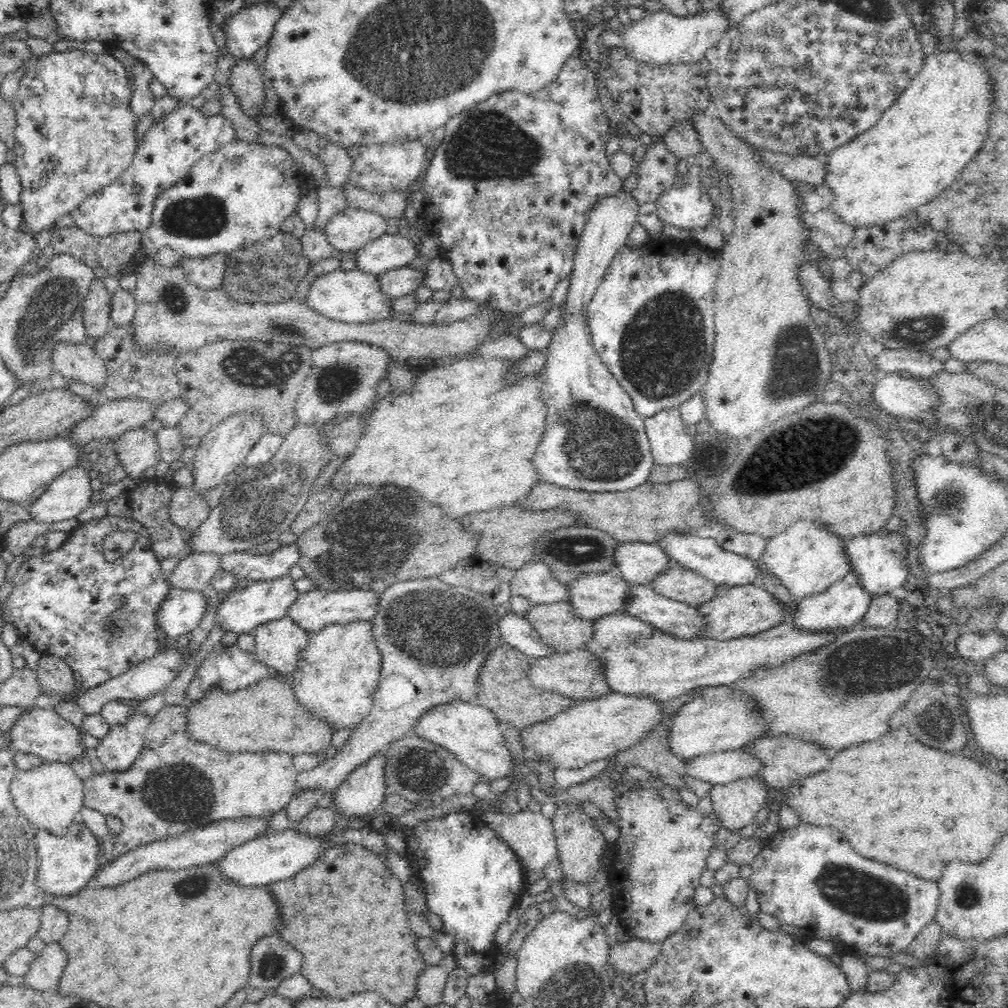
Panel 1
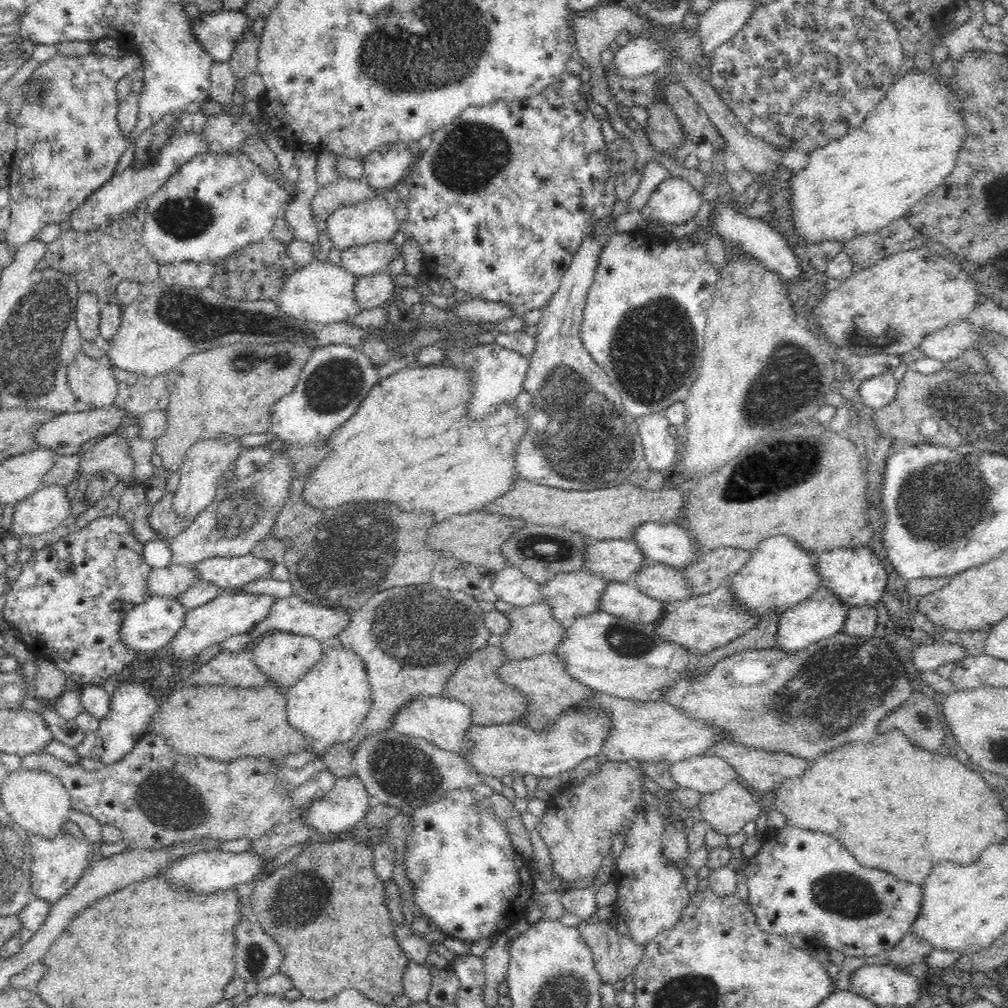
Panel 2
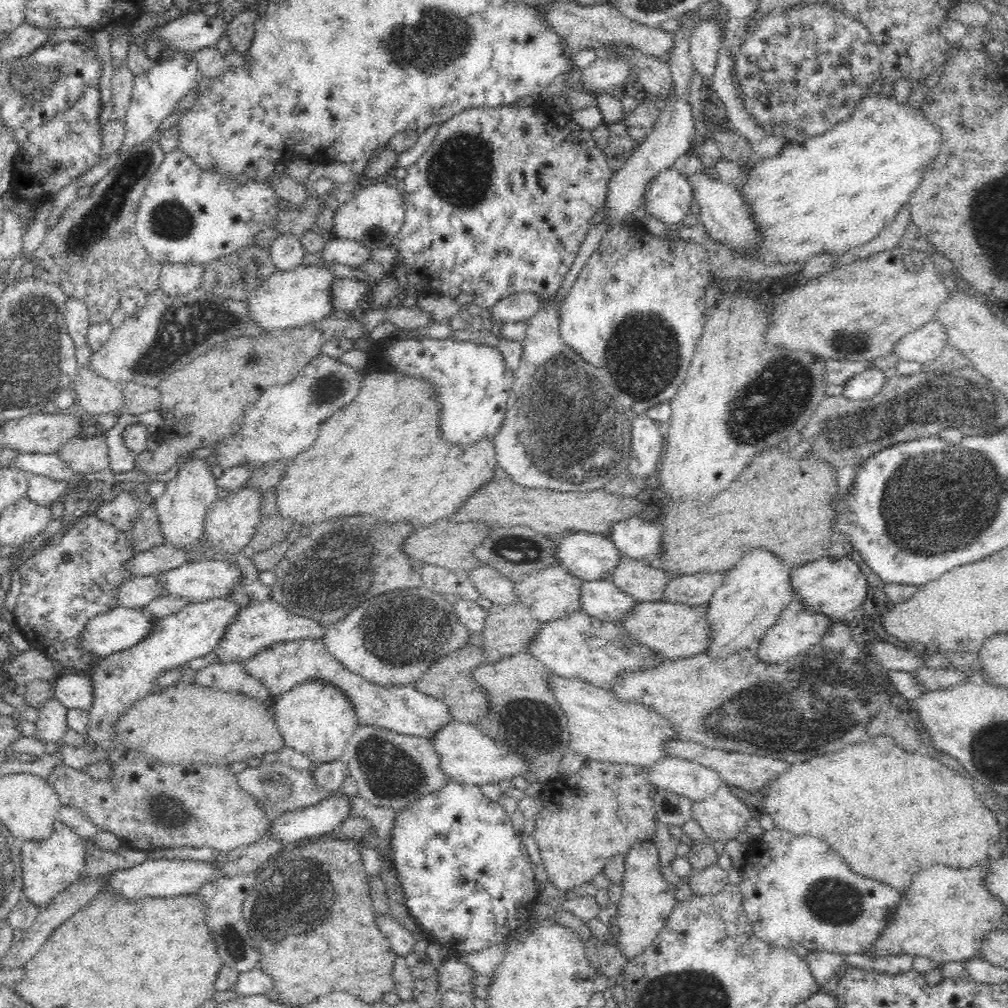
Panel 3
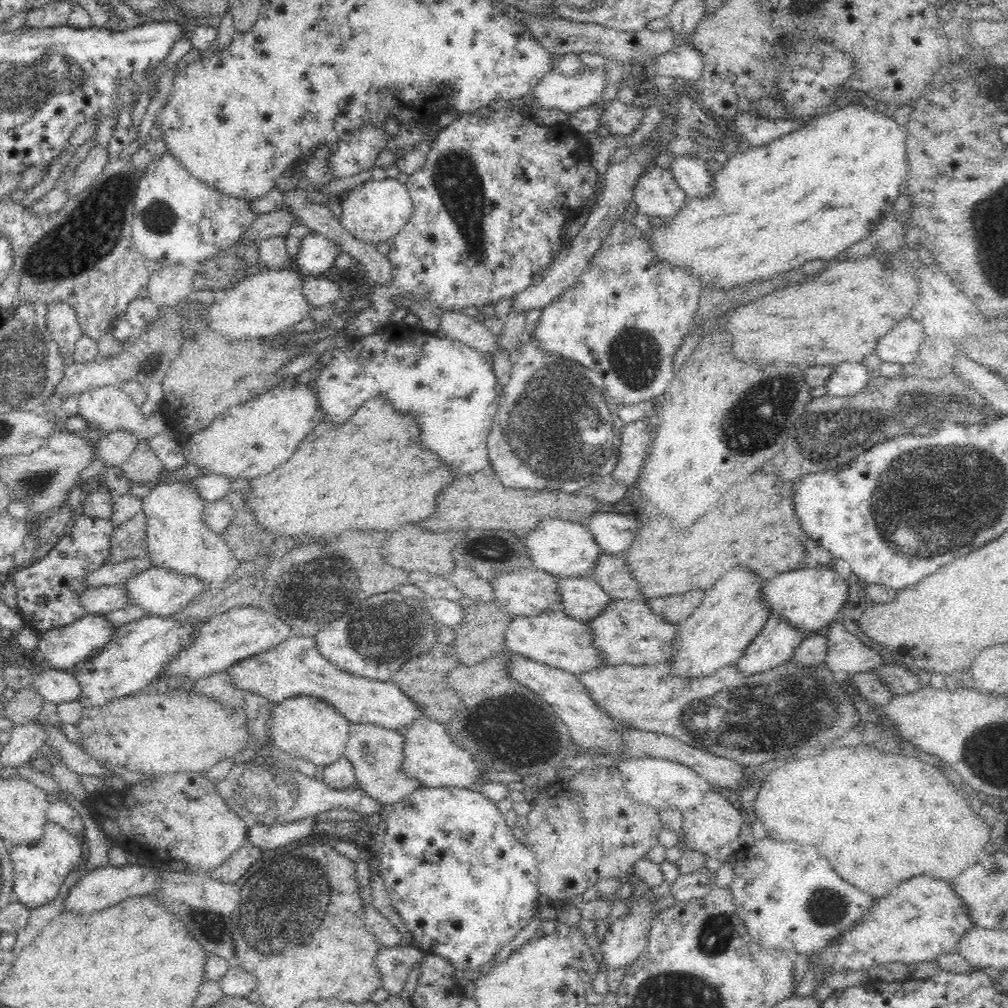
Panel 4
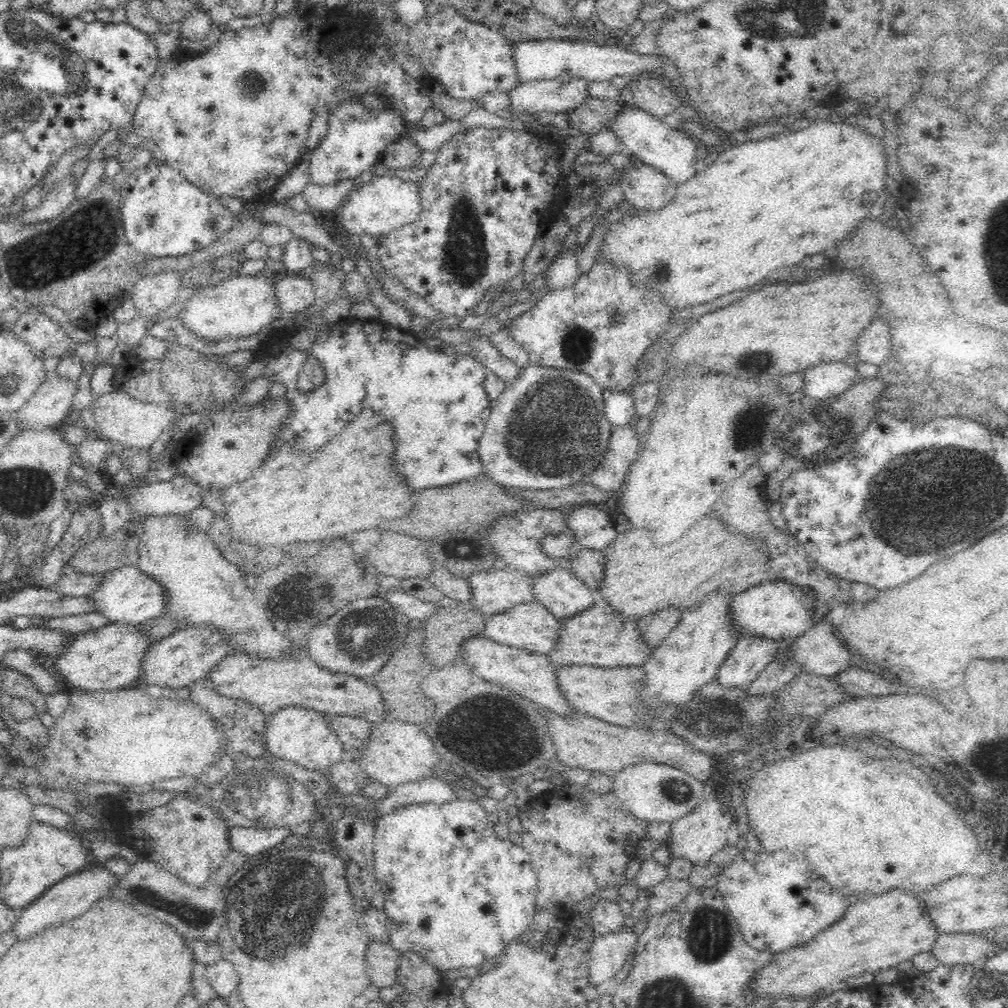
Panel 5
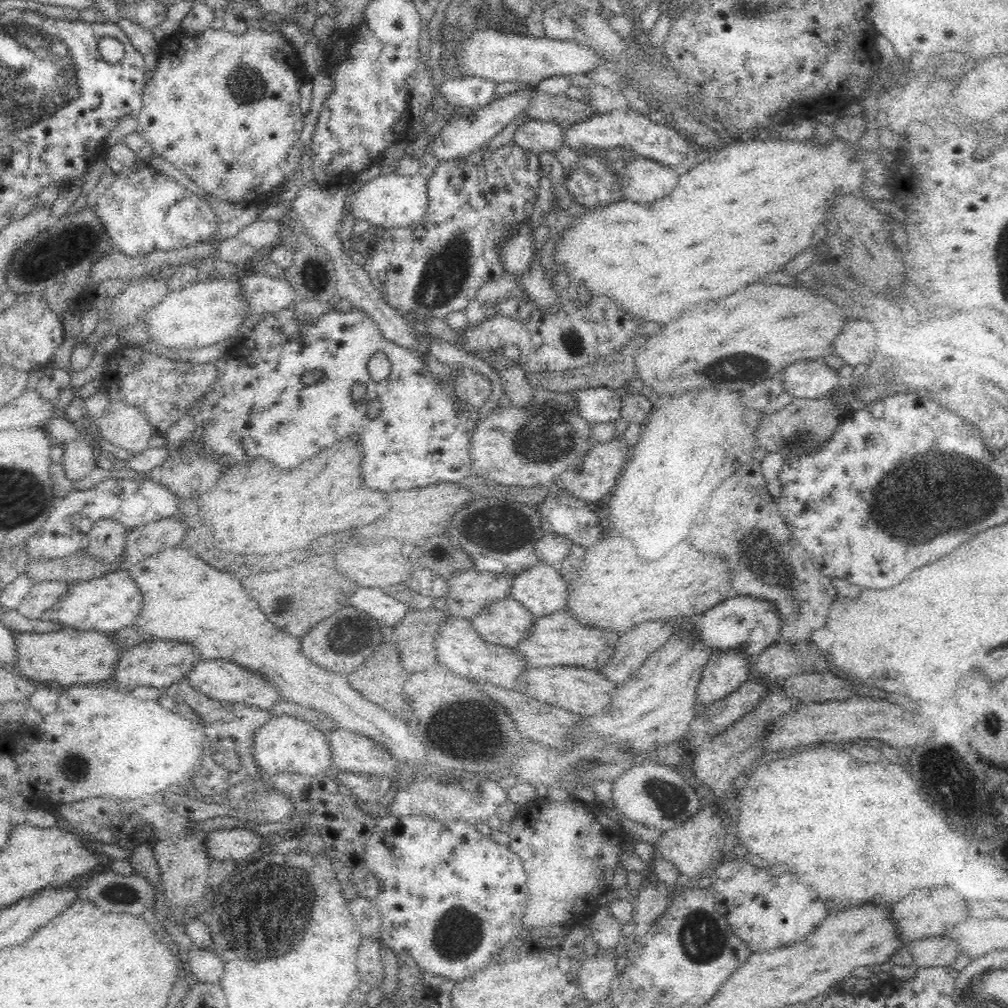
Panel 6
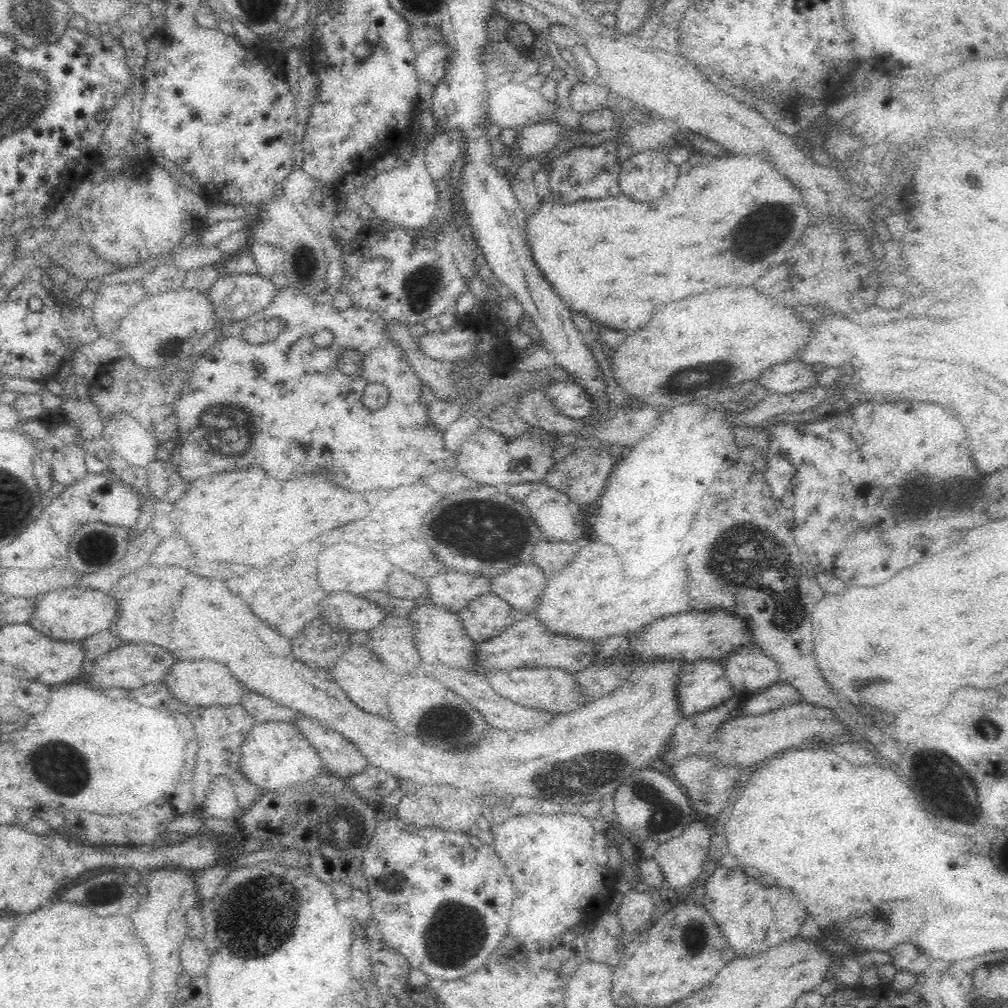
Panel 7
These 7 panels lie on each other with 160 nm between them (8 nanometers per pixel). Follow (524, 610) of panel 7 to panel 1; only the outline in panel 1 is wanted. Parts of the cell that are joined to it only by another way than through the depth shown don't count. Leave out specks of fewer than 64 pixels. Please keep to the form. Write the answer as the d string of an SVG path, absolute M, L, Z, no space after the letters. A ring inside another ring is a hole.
M632 585L627 602L625 613L678 638L692 639L705 629L700 609L666 598L649 585Z

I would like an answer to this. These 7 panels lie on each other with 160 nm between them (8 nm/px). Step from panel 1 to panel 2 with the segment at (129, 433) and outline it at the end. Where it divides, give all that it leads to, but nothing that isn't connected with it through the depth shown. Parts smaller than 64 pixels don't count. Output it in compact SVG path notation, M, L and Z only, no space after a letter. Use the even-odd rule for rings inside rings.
M108 434L82 454L79 471L88 476L108 471L118 476L119 481L130 484L137 475L135 466L127 437Z

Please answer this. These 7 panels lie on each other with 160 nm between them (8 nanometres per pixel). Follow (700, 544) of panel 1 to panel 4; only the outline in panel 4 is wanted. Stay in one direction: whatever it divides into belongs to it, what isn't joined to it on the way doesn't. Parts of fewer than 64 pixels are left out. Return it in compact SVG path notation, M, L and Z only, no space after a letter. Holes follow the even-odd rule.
M594 513L588 522L589 531L603 552L621 556L636 536L636 516L630 514Z

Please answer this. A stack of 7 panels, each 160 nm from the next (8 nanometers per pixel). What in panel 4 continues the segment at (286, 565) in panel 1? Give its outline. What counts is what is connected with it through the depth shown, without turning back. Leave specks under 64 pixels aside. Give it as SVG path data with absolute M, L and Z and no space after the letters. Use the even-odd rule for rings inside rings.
M152 567L137 572L126 579L123 589L127 590L129 604L138 607L150 616L168 617L188 606L187 604L198 595L206 591L207 586L203 580L195 576L184 576L174 570Z

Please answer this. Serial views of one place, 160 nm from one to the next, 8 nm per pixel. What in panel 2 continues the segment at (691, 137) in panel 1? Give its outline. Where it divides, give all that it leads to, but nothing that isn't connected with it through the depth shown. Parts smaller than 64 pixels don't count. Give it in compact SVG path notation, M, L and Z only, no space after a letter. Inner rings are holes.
M652 103L647 106L647 113L648 128L643 126L641 131L644 131L656 151L673 154L684 142L684 137L688 137L679 118L672 113L668 103Z

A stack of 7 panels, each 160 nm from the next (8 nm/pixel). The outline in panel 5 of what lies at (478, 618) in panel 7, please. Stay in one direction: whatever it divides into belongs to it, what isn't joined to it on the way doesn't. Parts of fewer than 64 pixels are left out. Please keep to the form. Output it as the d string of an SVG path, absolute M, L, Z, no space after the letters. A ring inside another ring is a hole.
M540 602L514 606L512 610L506 610L502 614L494 614L485 622L483 634L503 645L513 646L519 649L529 650L533 653L547 655L555 649L559 637L560 619L554 617L550 611Z

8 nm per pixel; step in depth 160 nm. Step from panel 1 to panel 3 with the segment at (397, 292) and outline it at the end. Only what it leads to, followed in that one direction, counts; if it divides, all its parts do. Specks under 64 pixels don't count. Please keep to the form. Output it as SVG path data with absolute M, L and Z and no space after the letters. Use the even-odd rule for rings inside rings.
M355 278L334 279L330 287L331 305L333 310L352 311L364 298L370 298L366 281Z

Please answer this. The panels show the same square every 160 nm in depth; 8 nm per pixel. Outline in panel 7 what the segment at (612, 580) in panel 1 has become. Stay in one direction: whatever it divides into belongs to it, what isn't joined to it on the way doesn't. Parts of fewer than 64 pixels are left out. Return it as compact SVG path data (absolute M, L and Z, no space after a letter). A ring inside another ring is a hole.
M442 570L426 579L424 600L457 613L478 596L489 592L491 579L481 574Z

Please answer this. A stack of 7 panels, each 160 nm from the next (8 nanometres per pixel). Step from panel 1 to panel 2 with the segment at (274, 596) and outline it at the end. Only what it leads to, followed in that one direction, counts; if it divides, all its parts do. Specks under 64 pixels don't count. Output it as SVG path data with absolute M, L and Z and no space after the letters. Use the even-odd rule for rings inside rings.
M220 592L216 598L202 604L202 606L188 609L182 628L178 629L175 637L172 637L169 642L167 658L175 664L179 664L189 658L194 659L200 652L204 652L212 644L220 644L220 642L230 638L230 636L248 632L253 626L256 626L256 623L262 622L270 614L272 604L277 600L278 598L275 599L264 594Z

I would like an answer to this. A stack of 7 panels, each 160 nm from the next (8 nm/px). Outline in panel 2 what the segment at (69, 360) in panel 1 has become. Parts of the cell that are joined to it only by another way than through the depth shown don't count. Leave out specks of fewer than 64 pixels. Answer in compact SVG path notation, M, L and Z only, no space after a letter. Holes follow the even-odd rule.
M80 352L68 368L67 380L77 401L82 401L92 408L110 407L116 401L117 381L113 370L104 360L96 360Z

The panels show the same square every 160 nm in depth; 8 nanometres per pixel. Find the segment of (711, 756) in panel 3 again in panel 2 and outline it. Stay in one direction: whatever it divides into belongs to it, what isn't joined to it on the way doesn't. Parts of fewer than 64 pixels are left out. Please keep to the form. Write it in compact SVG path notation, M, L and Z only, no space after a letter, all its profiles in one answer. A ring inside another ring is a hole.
M722 741L712 745L708 754L710 756L719 756L728 762L736 771L738 780L743 782L748 788L753 788L756 795L774 790L774 788L780 786L787 778L797 777L808 768L808 762L804 762L804 758L798 758L794 754L770 752L768 750L734 744L729 741Z

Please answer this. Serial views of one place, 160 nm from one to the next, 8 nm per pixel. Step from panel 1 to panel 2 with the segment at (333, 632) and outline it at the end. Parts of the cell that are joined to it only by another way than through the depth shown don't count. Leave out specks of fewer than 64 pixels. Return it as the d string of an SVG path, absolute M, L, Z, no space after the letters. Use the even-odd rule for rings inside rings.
M341 646L327 648L308 674L287 687L287 719L289 725L311 740L311 754L324 756L334 744L345 744L356 734L372 708L373 692L364 663L351 650Z

